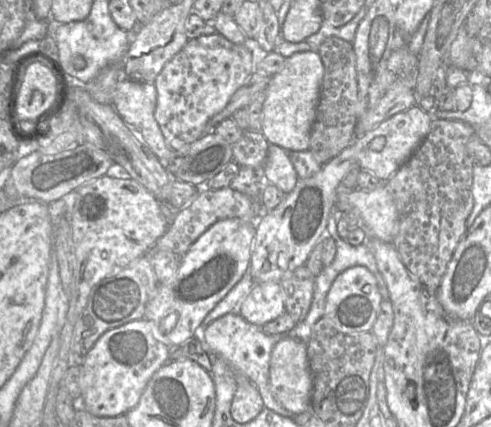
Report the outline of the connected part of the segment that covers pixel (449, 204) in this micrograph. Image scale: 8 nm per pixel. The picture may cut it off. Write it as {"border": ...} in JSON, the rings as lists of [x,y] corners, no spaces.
{"border":[[[432,120],[430,131],[413,155],[385,182],[399,215],[399,229],[392,242],[408,272],[430,292],[437,292],[453,253],[467,232],[466,220],[474,199],[472,195],[474,163],[466,151],[474,128],[463,121]]]}

